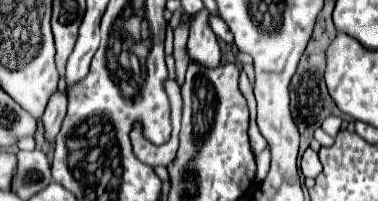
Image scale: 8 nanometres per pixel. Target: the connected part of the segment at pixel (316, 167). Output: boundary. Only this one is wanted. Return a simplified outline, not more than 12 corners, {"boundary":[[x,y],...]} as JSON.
{"boundary":[[311,147],[301,157],[301,173],[317,177],[321,161]]}

